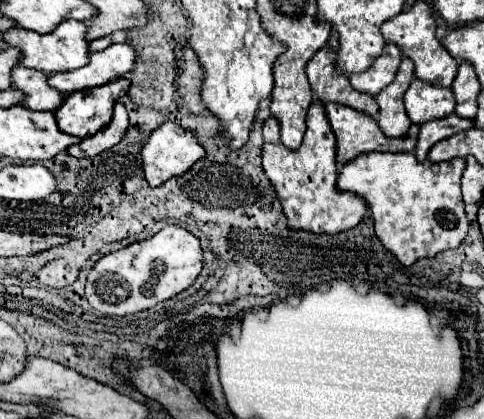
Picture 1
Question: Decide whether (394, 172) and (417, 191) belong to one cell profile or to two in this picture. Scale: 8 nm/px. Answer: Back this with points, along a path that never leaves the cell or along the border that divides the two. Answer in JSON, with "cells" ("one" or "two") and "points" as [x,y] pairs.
{"cells":"one","points":[[409,176]]}

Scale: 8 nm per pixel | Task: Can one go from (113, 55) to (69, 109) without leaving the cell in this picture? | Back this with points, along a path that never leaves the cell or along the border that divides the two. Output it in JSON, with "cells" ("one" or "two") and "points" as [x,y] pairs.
{"cells":"two","points":[[63,95],[71,94],[73,91],[87,90],[88,88],[102,86],[102,84],[110,82],[110,80],[125,77]]}

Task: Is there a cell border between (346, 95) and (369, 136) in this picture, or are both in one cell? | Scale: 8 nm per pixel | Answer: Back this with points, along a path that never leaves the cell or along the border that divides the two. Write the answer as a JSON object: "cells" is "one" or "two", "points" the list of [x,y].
{"cells":"two","points":[[323,103],[336,103],[348,106],[348,108],[353,108],[354,110],[358,110],[358,112],[367,114],[369,117],[377,119]]}

